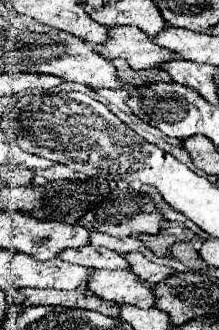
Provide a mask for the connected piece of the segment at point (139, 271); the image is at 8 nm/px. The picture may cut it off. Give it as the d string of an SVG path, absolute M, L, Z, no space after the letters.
M128 252L128 254L122 254L122 256L128 260L130 270L132 270L142 282L158 284L160 280L164 280L166 276L172 274L170 268L150 262L150 260L148 260L144 254L140 254L140 252Z

